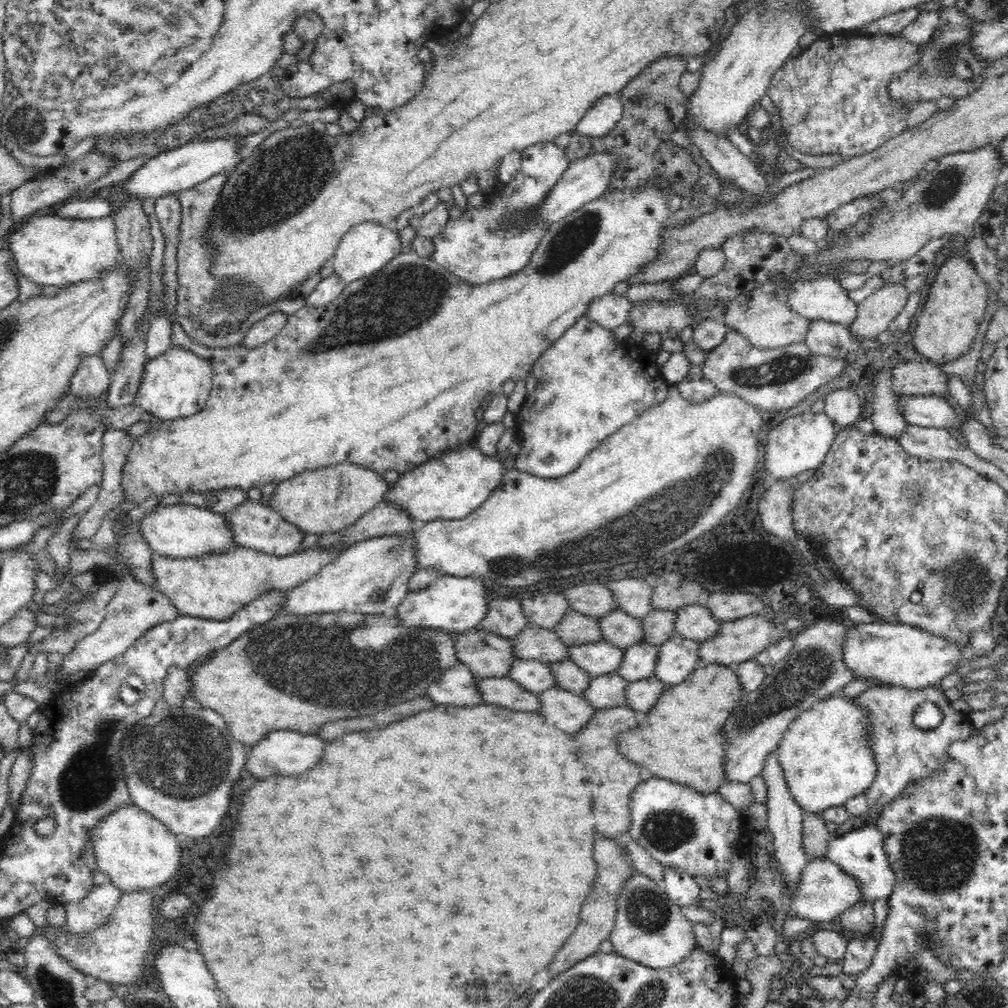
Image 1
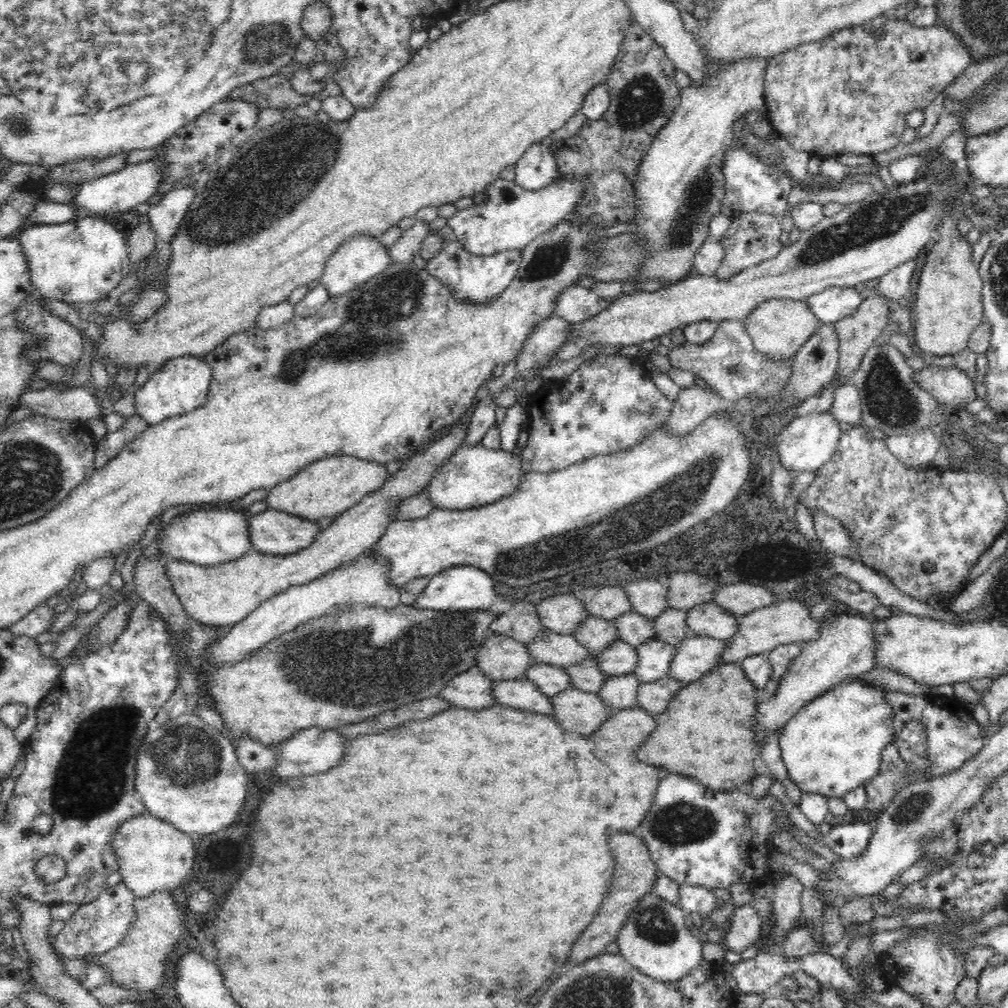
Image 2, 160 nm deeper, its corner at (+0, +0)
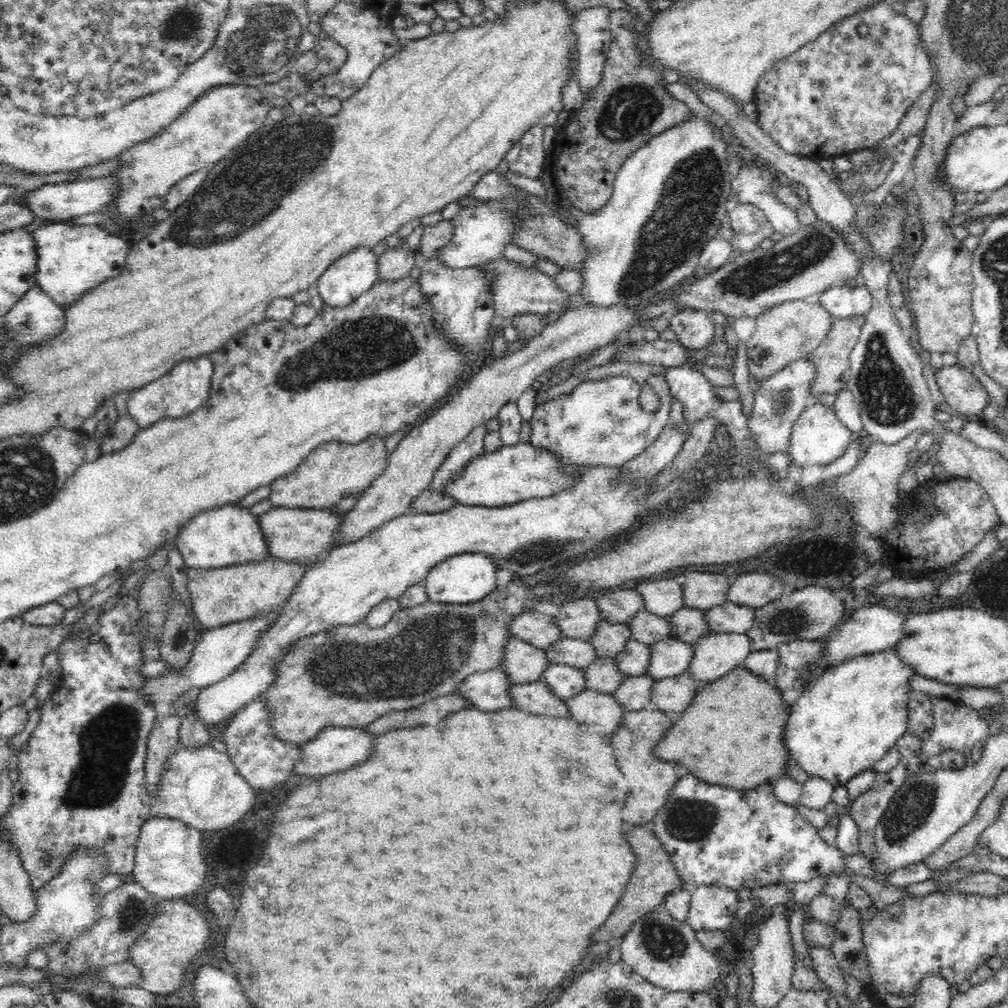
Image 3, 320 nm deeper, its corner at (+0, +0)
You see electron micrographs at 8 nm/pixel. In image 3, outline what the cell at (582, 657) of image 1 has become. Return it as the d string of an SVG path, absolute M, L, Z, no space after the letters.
M631 638L615 659L618 669L622 671L623 675L627 677L642 676L642 674L646 674L646 670L650 666L652 650L650 645Z

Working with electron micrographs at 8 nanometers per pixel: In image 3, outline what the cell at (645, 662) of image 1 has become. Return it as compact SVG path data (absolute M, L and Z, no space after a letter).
M670 636L650 644L652 659L646 674L654 680L676 677L688 671L693 662L694 648L690 643Z

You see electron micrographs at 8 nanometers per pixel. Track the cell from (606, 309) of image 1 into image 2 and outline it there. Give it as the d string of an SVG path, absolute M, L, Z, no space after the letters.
M570 285L561 290L554 306L554 315L562 317L570 323L577 323L598 312L606 310L612 304L612 300L601 298L591 289L580 285Z

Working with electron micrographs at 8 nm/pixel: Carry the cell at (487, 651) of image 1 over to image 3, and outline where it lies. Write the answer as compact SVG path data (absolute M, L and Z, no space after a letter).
M512 637L504 649L500 668L511 684L528 684L540 681L549 663L544 649Z

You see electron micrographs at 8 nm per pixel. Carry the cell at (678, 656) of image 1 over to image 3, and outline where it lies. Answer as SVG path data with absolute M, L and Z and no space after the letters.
M709 633L693 648L693 662L688 671L701 685L730 674L753 652L752 639L738 633Z

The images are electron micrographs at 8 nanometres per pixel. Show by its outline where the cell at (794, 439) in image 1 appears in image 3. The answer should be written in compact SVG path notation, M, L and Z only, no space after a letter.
M816 402L807 406L794 421L788 457L800 467L807 464L826 466L844 455L854 436L851 430L840 422L832 406Z

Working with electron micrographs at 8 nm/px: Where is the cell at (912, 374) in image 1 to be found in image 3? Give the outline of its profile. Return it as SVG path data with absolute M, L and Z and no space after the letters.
M957 364L945 366L935 375L940 392L942 392L945 402L953 408L954 414L964 417L981 415L982 410L991 403L988 392L984 389L980 380L976 379L971 368L966 369Z

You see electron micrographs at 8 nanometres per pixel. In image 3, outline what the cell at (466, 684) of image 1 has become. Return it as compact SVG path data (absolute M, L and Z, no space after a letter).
M497 667L486 672L470 674L455 692L470 701L470 706L484 712L494 712L512 708L510 697L511 682L508 675Z

